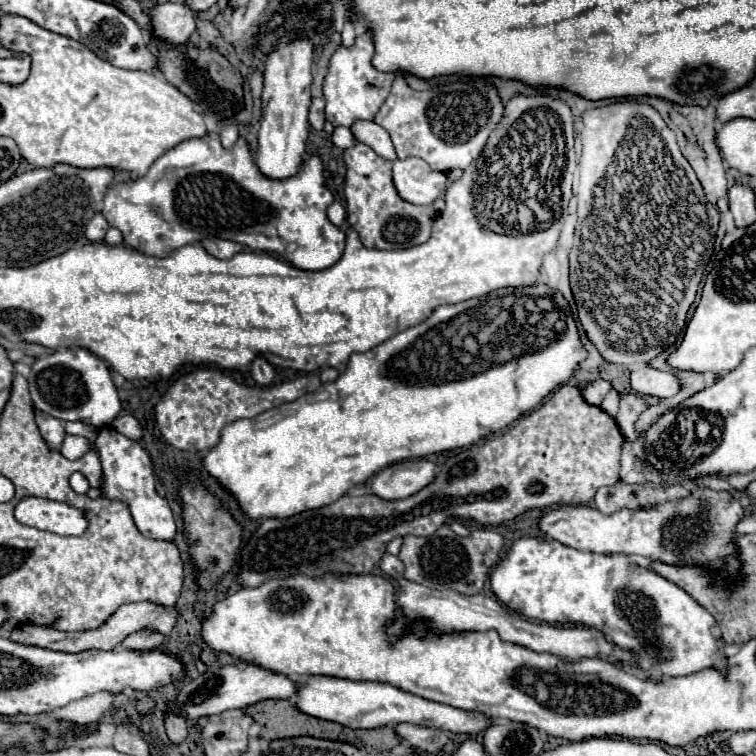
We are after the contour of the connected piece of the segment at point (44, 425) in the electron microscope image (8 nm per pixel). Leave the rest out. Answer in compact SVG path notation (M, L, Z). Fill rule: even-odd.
M37 411L37 425L39 431L45 439L45 443L49 443L49 447L59 449L63 439L65 439L65 427L59 419L53 419L51 415L45 415L43 411Z

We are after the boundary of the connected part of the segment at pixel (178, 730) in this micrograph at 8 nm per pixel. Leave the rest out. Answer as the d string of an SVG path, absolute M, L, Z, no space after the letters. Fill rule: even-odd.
M169 715L165 719L165 729L167 729L167 737L175 745L187 739L187 725L185 725L185 719L181 719L181 715Z

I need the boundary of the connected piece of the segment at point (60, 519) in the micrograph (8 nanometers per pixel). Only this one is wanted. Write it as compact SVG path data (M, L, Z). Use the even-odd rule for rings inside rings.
M37 497L23 499L15 509L15 517L23 525L57 535L83 535L87 527L85 515L75 507L65 507L65 503L53 503Z

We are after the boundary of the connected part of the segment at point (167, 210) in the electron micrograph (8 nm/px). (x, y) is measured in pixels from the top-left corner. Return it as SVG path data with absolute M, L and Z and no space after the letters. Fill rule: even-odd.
M207 133L205 137L187 139L163 153L151 165L145 177L119 181L109 187L103 201L103 215L107 217L111 227L117 227L123 233L125 245L137 247L137 251L153 251L153 255L161 255L161 251L169 251L167 247L183 247L195 243L195 233L185 231L191 229L201 233L203 237L207 237L209 233L209 237L237 241L253 251L281 255L293 267L303 271L321 271L337 263L345 249L345 233L327 219L327 207L331 203L333 193L325 185L325 169L317 151L311 151L309 159L301 163L299 171L293 177L269 179L259 171L249 143L243 137L239 137L231 149L223 149L219 135Z

